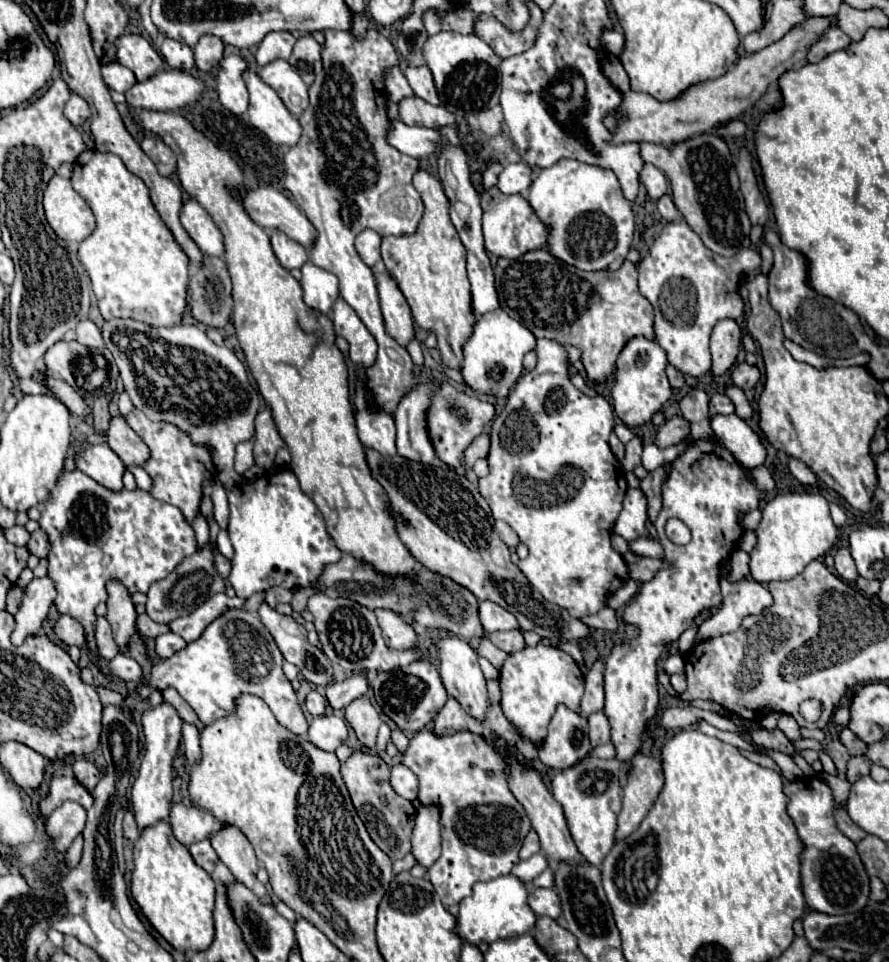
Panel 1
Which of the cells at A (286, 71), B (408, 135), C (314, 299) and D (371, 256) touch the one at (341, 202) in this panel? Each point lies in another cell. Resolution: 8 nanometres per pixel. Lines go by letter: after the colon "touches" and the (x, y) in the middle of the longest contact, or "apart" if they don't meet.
A: touches (308, 102)
B: touches (395, 147)
C: touches (328, 271)
D: touches (357, 250)

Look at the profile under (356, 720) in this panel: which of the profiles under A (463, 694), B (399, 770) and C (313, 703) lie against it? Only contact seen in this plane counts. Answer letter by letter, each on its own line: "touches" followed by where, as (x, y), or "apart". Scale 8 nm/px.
A: apart
B: apart
C: apart

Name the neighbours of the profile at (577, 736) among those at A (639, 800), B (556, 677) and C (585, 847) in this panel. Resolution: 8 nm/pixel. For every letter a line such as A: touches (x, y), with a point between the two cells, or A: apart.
A: apart
B: touches (551, 719)
C: touches (571, 765)

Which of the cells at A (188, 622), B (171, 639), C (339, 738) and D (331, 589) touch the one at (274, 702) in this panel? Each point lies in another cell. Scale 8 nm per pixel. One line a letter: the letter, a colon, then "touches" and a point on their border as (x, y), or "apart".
A: touches (213, 620)
B: touches (175, 652)
C: touches (307, 728)
D: apart

